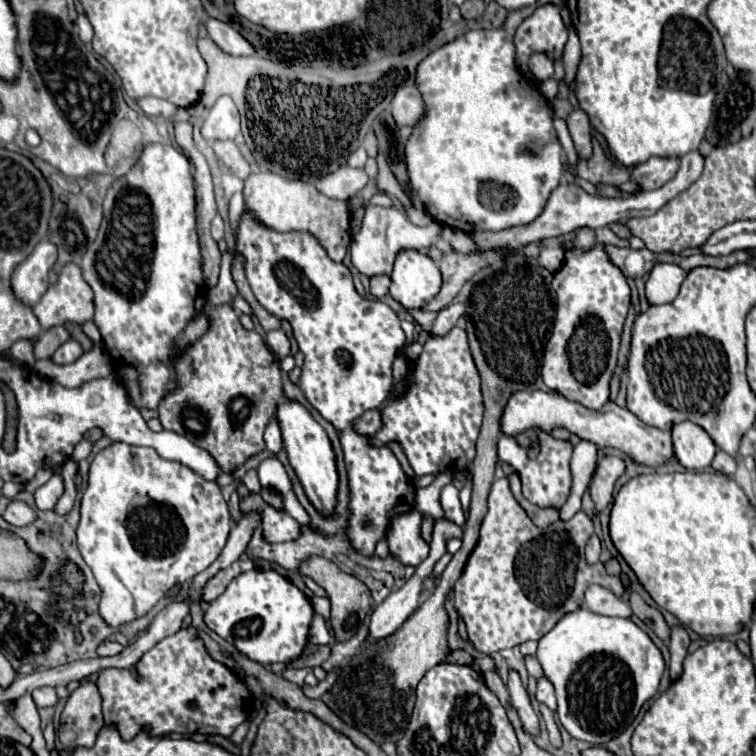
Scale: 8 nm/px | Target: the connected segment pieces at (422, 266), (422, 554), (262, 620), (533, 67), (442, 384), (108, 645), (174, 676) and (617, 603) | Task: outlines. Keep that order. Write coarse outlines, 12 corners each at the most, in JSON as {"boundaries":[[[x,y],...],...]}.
{"boundaries":[[[416,250],[396,256],[390,296],[424,308],[442,286],[438,264]],[[418,510],[398,514],[388,526],[390,554],[404,566],[428,556]],[[274,570],[234,578],[204,622],[260,664],[308,642],[308,596]],[[532,54],[528,66],[540,82],[554,76],[546,54]],[[466,332],[432,336],[368,436],[416,476],[468,470],[484,406]],[[108,640],[98,646],[98,656],[116,656],[124,650],[118,642]],[[194,626],[136,674],[98,674],[104,724],[220,734],[250,714],[248,686]],[[592,584],[584,602],[600,616],[632,616],[630,606],[608,588]]]}

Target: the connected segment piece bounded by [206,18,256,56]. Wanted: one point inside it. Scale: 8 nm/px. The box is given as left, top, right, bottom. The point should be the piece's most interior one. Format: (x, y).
(230, 40)

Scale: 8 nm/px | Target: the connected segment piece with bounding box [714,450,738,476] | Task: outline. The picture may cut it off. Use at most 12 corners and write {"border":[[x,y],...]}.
{"border":[[722,450],[714,456],[716,470],[734,474],[738,462]]}

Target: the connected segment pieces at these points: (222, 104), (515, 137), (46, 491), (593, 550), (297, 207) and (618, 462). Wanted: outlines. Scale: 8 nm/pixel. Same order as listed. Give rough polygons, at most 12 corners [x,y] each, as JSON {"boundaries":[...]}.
{"boundaries":[[[230,96],[218,98],[202,122],[208,142],[234,140],[240,114]],[[512,36],[416,70],[406,142],[436,222],[530,224],[564,162]],[[60,468],[34,492],[38,510],[52,510],[64,492]],[[592,536],[586,544],[586,560],[598,562],[600,540]],[[272,172],[246,208],[278,232],[310,232],[334,262],[352,240],[348,202]],[[604,456],[590,484],[594,506],[614,500],[614,484],[626,464],[618,456]]]}

